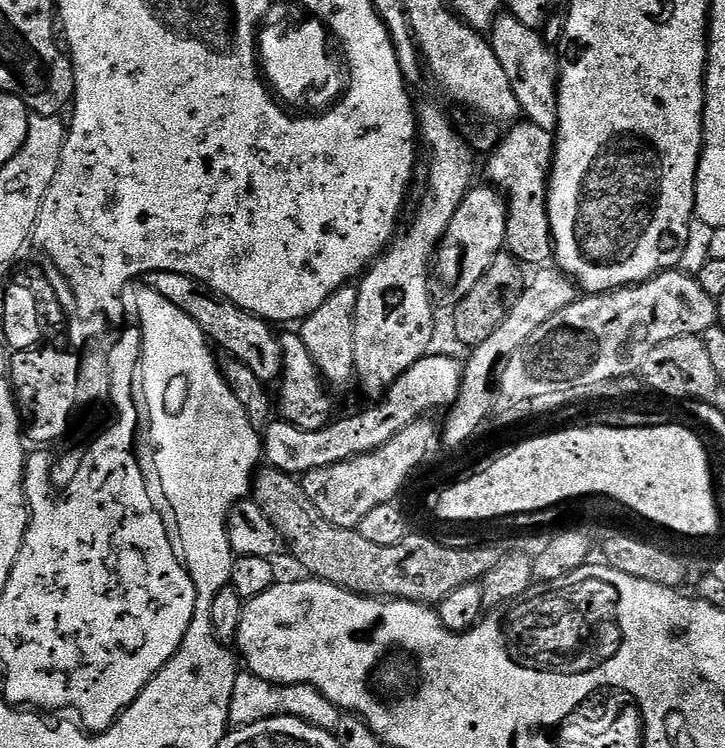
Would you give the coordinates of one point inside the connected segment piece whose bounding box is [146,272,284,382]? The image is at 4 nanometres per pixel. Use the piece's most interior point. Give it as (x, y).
(250, 339)

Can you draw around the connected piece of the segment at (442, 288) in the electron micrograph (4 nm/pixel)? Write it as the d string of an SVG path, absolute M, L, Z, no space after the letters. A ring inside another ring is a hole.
M473 187L465 194L434 253L435 291L451 302L462 299L506 248L508 201L495 187L483 187Z

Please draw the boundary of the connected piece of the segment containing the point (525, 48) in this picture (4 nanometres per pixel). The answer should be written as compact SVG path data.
M508 12L497 16L493 20L488 37L492 43L492 49L498 55L498 60L502 63L502 68L506 71L507 78L510 79L514 94L517 95L523 117L540 129L553 133L558 120L557 94L559 92L560 64L557 55L555 58L544 42L543 39L545 37L539 32L530 30L528 26L523 26L522 22L518 22Z

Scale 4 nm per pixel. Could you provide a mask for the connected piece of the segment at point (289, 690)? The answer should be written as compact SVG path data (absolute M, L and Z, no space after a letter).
M247 670L241 671L237 675L228 707L228 723L232 726L253 724L275 716L293 716L299 720L306 720L319 728L331 729L332 726L338 724L340 715L342 715L340 708L334 706L334 702L326 700L314 686L309 684L272 684L268 680L252 675Z

